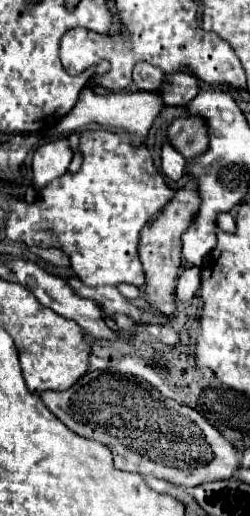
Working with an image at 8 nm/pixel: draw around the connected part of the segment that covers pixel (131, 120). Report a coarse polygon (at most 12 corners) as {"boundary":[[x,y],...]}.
{"boundary":[[154,92],[80,93],[46,134],[122,127],[144,143],[165,106]]}

